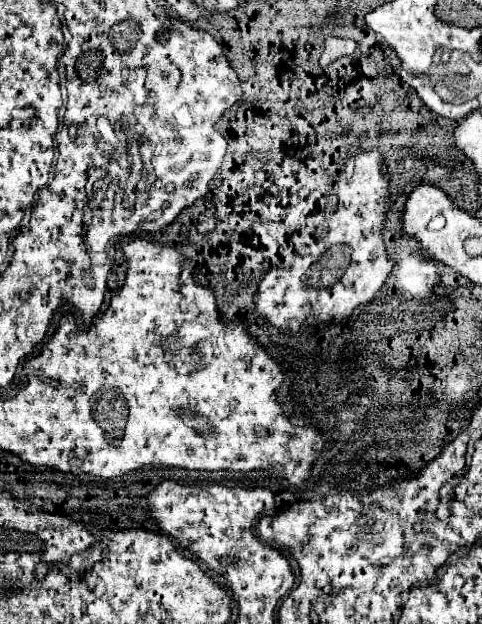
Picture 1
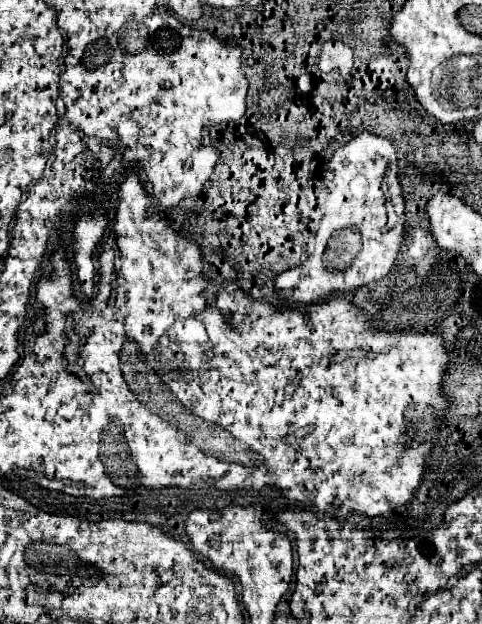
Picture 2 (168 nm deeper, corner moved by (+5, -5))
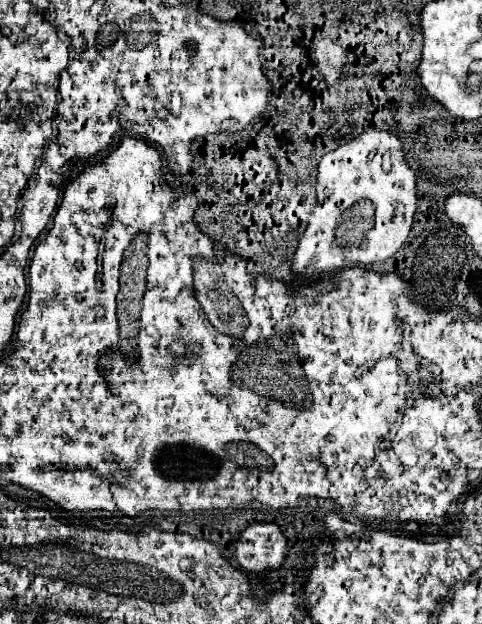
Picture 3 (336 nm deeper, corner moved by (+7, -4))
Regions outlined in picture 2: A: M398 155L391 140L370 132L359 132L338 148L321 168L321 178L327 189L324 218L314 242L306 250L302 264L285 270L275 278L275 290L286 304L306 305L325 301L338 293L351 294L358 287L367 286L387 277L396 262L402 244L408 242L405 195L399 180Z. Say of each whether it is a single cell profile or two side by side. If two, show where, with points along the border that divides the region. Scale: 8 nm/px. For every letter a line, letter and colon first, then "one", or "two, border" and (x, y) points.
A: one

